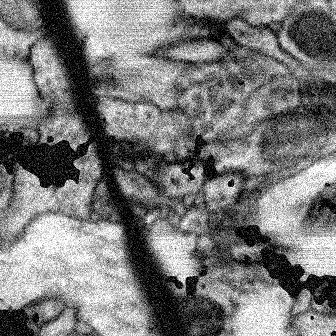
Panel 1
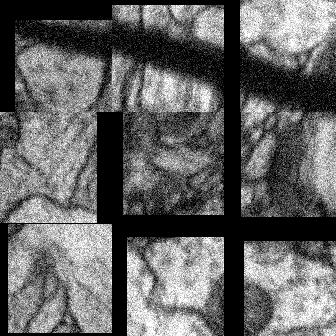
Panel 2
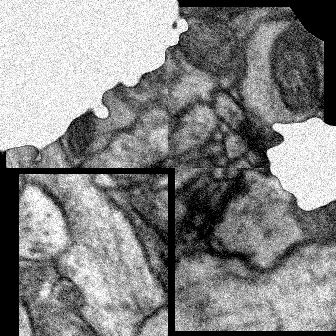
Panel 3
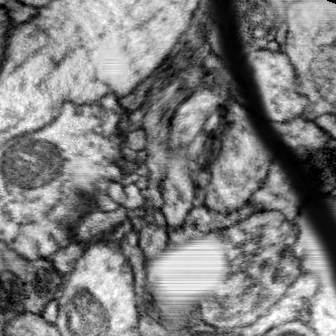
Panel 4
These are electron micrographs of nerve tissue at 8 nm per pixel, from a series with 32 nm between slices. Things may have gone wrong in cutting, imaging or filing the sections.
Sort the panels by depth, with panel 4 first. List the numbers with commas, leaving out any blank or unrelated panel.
4, 1, 3, 2

